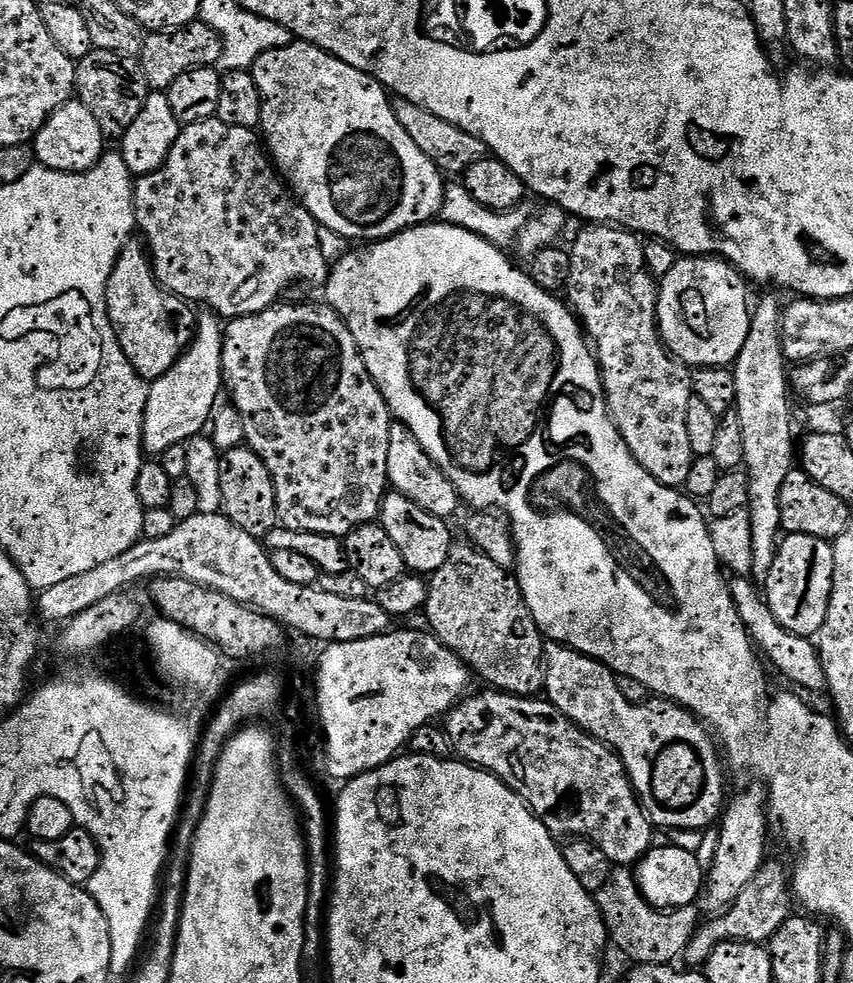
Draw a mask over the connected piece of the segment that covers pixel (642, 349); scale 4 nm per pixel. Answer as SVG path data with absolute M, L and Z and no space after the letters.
M588 226L585 232L580 232L576 236L576 241L570 247L570 274L566 287L566 300L576 319L580 321L591 347L594 349L596 363L600 365L602 379L604 382L604 399L608 406L608 414L611 416L620 436L626 442L630 454L649 474L668 488L679 489L690 474L690 466L693 462L692 451L690 450L690 434L686 431L686 406L690 406L692 401L692 377L689 369L681 364L667 348L664 347L660 333L656 326L656 294L658 284L654 277L648 273L644 267L644 244L637 233L629 232L623 228L615 226Z

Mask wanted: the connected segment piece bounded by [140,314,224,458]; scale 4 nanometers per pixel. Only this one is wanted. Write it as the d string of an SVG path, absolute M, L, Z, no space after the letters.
M204 315L208 316L202 317L201 320L199 317L194 328L192 342L184 349L184 355L176 361L176 365L166 374L158 377L157 380L151 381L146 398L144 421L142 422L142 438L140 439L143 451L149 457L159 458L163 452L170 450L170 446L186 445L193 436L201 435L205 431L203 428L207 426L208 419L212 416L212 407L215 406L220 392L222 396L222 375L224 373L220 361L222 342L224 341L222 324L215 315Z

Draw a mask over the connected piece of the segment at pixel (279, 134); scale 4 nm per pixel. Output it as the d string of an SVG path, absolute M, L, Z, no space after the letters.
M303 42L263 52L250 71L260 91L259 131L263 143L289 189L321 229L329 228L348 240L360 240L356 242L375 242L440 216L445 177L406 134L395 117L389 93L373 76Z

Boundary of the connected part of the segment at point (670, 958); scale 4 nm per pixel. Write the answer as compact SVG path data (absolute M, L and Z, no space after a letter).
M620 866L609 875L606 886L602 886L594 896L600 907L600 915L608 928L611 943L617 944L637 965L675 963L684 953L684 948L699 925L699 907L696 904L673 910L661 910L649 904L636 885L633 873Z

